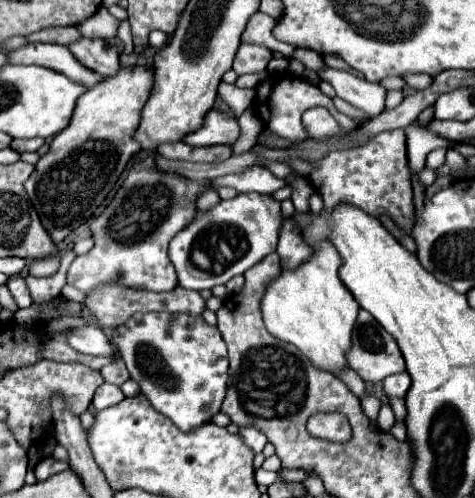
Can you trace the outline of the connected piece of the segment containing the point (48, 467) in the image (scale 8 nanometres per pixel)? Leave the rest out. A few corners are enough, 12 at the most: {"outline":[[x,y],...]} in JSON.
{"outline":[[43,458],[35,466],[37,482],[69,468],[67,462]]}

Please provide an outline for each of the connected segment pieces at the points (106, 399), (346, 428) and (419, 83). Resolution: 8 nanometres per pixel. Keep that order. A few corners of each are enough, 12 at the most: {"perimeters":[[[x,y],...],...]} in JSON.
{"perimeters":[[[101,384],[95,392],[93,406],[109,408],[125,400],[119,386]],[[315,414],[307,428],[313,436],[347,442],[351,426],[343,414]],[[409,74],[405,84],[415,90],[431,86],[433,78],[425,74]]]}

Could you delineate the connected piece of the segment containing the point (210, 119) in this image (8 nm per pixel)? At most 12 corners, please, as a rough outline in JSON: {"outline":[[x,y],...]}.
{"outline":[[207,112],[203,128],[185,138],[191,146],[235,144],[239,124],[231,114]]}

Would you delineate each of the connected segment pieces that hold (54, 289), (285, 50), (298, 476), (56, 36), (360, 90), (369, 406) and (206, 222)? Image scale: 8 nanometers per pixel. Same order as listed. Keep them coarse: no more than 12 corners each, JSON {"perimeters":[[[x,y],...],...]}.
{"perimeters":[[[69,250],[61,258],[57,274],[25,280],[33,302],[41,304],[61,294],[65,274],[75,260]],[[257,12],[251,16],[243,42],[263,44],[285,58],[297,50],[273,36],[277,20]],[[303,470],[278,472],[281,479],[288,482],[303,482],[309,474]],[[53,26],[27,36],[29,42],[67,46],[79,38],[75,26]],[[323,68],[339,98],[369,118],[385,110],[387,90],[349,72]],[[369,394],[361,400],[371,428],[377,428],[377,414],[381,408],[379,398]],[[221,200],[169,246],[179,286],[227,284],[275,252],[279,202]]]}

